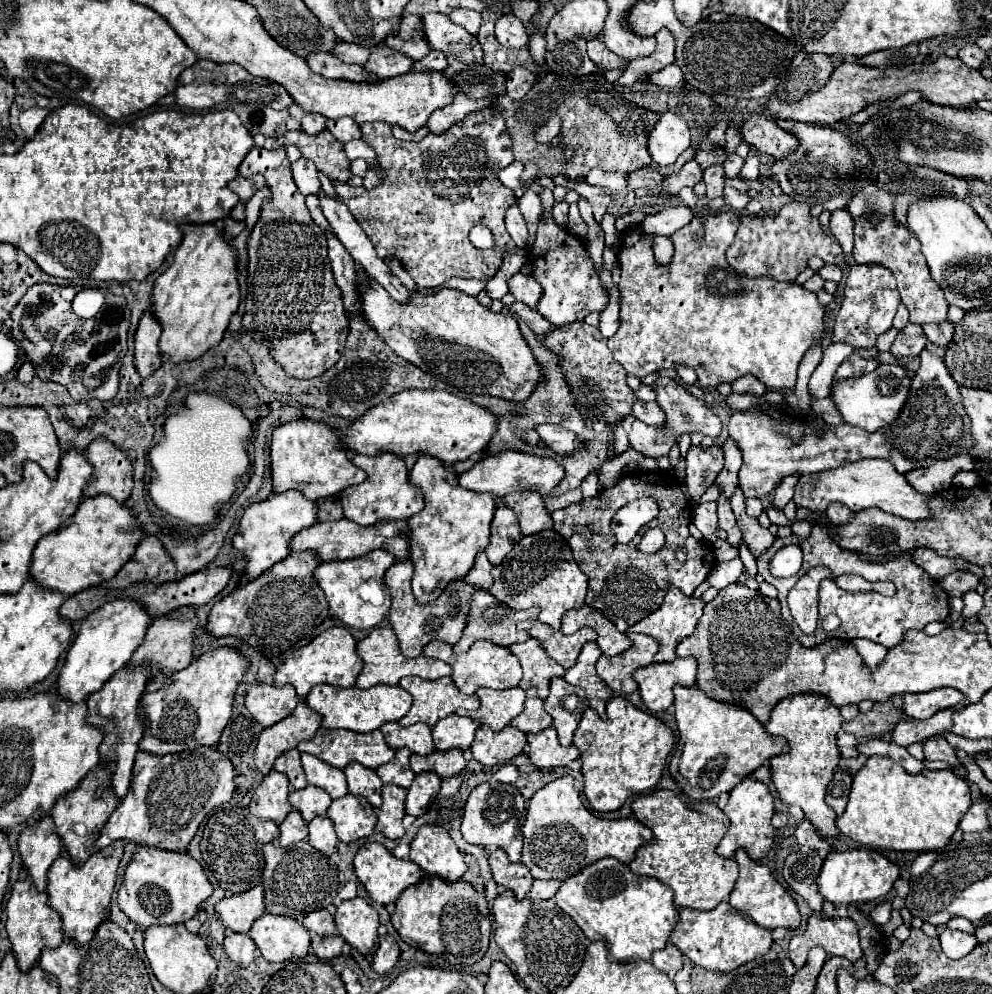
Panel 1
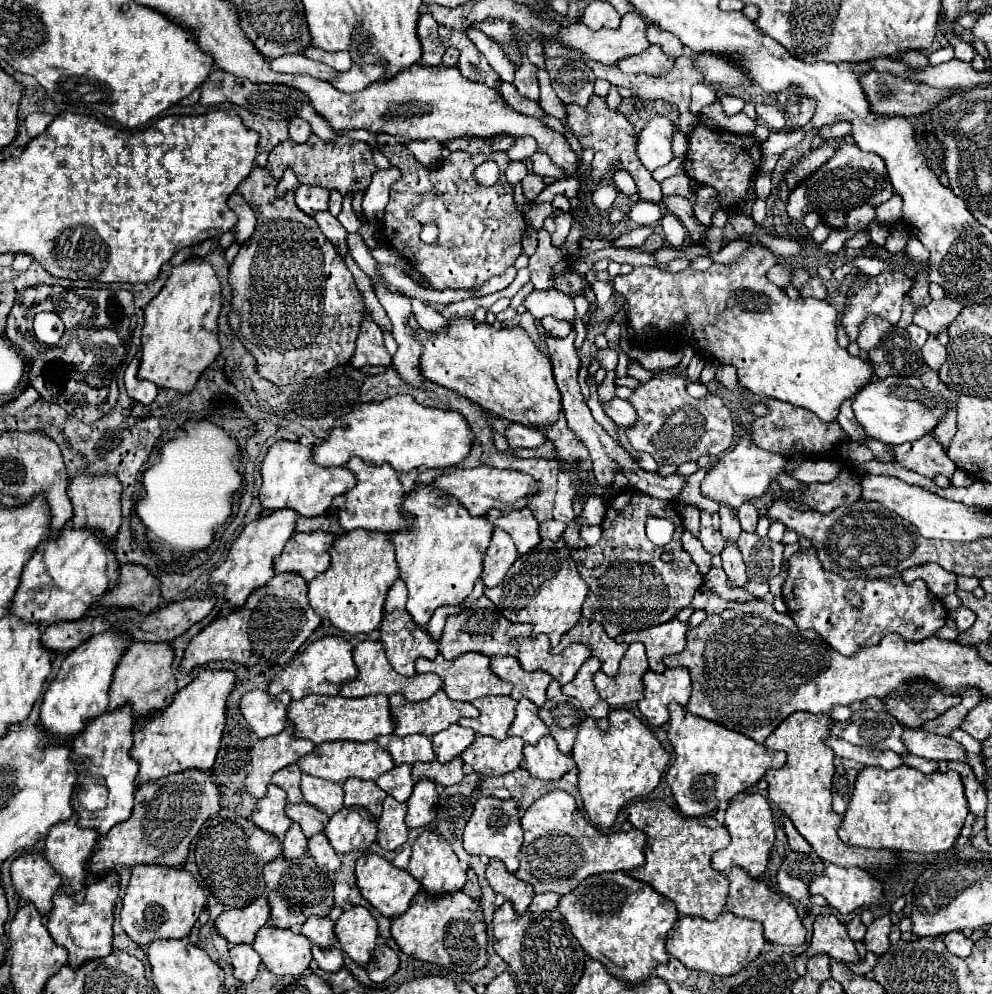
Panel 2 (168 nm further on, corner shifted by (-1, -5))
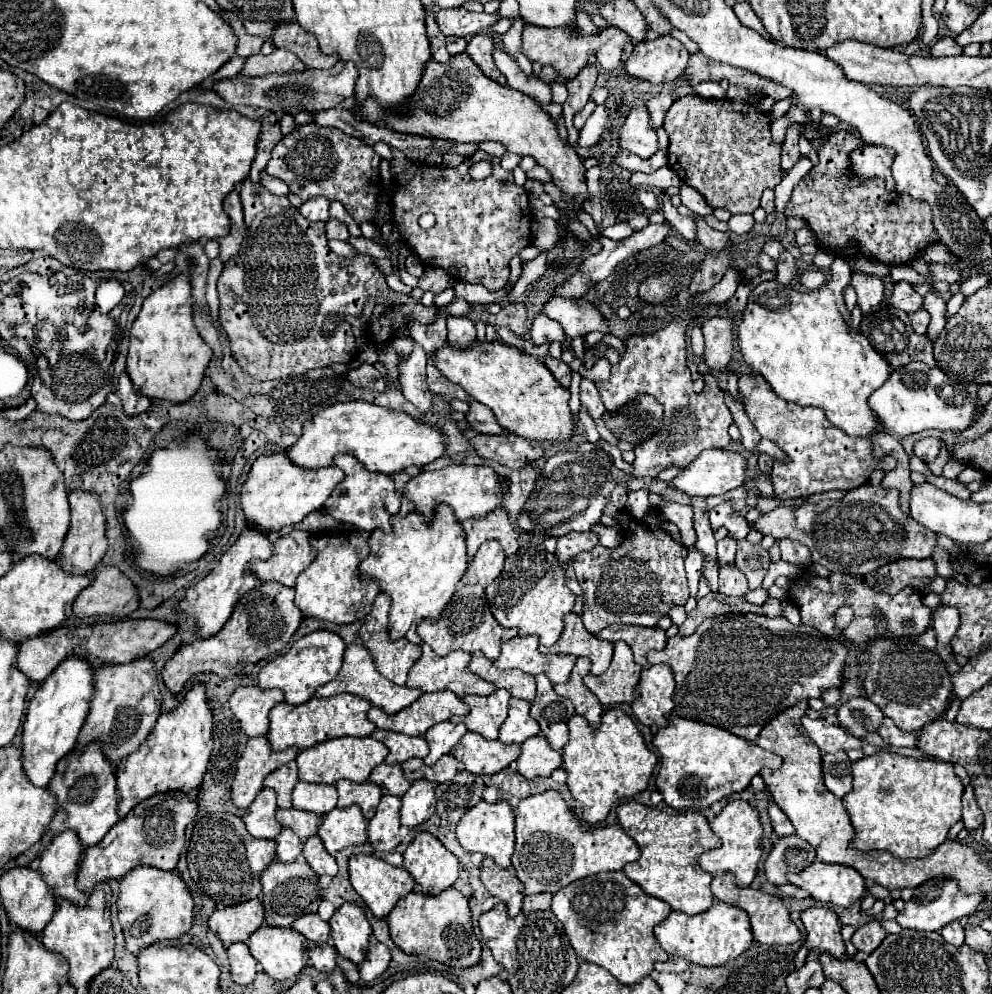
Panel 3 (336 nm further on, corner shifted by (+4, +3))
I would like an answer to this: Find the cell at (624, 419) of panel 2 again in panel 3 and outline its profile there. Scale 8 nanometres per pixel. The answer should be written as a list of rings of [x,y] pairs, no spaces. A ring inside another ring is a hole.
[[[582,378],[582,384],[580,384],[580,402],[582,402],[582,406],[586,408],[586,412],[588,412],[594,420],[602,418],[602,414],[606,412],[606,408],[602,406],[600,394],[598,394],[598,390],[596,390],[596,386],[594,386],[592,380]]]

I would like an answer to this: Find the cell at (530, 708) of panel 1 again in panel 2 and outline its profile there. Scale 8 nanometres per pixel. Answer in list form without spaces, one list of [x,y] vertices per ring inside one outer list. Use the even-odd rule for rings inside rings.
[[[521,698],[517,702],[517,718],[513,720],[513,724],[509,728],[509,736],[519,736],[527,744],[535,744],[535,742],[539,742],[539,738],[543,738],[547,734],[549,734],[549,730],[545,726],[545,722],[539,720],[539,708],[531,700]]]

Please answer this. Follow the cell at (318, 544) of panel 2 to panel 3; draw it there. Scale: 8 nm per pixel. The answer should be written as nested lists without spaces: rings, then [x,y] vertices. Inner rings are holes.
[[[292,530],[286,538],[286,546],[282,552],[282,538],[278,538],[272,556],[266,562],[252,560],[248,572],[256,574],[260,582],[278,582],[292,588],[298,574],[312,564],[316,552],[310,548],[310,534],[302,530]]]

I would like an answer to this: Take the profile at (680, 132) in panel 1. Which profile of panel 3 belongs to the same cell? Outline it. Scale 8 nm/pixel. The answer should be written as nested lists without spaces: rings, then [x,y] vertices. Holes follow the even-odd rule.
[[[644,106],[632,108],[626,122],[620,126],[620,146],[640,158],[650,158],[658,150],[658,138],[650,128]]]

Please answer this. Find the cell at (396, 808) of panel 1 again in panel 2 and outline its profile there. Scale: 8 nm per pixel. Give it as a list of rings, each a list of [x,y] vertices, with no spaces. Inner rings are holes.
[[[387,796],[383,802],[383,814],[377,820],[377,844],[385,850],[397,850],[407,840],[407,824],[405,824],[407,804],[397,802]]]

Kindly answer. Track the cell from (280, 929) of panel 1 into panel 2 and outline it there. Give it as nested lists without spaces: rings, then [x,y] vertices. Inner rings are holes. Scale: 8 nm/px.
[[[265,924],[255,936],[253,948],[261,956],[265,968],[277,976],[299,976],[311,964],[311,942],[303,934],[295,934],[289,928],[279,930]]]

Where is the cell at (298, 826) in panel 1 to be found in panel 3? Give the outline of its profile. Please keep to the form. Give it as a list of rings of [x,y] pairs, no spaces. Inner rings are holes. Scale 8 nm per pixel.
[[[284,828],[278,836],[276,836],[276,858],[278,862],[284,862],[284,864],[290,864],[294,862],[300,854],[302,854],[302,840],[298,836],[294,836],[292,830]]]

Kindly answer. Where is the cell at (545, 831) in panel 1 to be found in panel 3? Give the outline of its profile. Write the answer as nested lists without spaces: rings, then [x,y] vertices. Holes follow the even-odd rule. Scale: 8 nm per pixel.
[[[548,790],[542,794],[528,796],[516,808],[516,848],[512,854],[512,866],[516,870],[516,878],[524,884],[524,896],[548,892],[556,894],[566,888],[574,880],[598,874],[598,872],[616,872],[622,870],[624,864],[634,862],[640,856],[638,844],[620,828],[620,826],[588,826],[578,822],[568,804],[556,790]]]

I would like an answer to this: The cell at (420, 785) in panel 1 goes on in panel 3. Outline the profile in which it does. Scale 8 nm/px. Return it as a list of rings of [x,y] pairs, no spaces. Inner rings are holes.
[[[416,780],[408,788],[408,792],[402,798],[400,808],[400,824],[408,828],[416,828],[418,824],[426,822],[436,810],[436,796],[434,796],[434,784],[426,780]]]

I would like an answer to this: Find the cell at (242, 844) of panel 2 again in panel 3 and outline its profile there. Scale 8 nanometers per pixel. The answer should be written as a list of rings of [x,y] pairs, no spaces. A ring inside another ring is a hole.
[[[206,770],[204,782],[198,792],[198,814],[194,822],[186,828],[186,844],[182,848],[178,874],[192,892],[210,896],[220,906],[234,906],[252,900],[260,894],[260,872],[266,870],[274,860],[276,844],[274,840],[250,838],[244,822],[242,810],[238,810],[230,800],[232,782],[218,780],[214,770]]]

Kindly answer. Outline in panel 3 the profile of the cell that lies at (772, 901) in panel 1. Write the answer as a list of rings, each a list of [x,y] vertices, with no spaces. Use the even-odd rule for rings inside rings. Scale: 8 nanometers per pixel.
[[[730,872],[714,876],[714,880],[712,880],[712,894],[720,902],[726,902],[730,906],[742,908],[748,914],[750,924],[752,924],[752,934],[754,934],[754,940],[758,944],[788,946],[788,944],[794,944],[794,942],[798,942],[802,938],[800,932],[798,932],[798,928],[796,928],[796,924],[792,924],[788,908],[782,904],[780,898],[770,896],[764,890],[752,890],[752,888],[740,888],[740,886],[736,886],[734,884],[734,874],[730,874]]]

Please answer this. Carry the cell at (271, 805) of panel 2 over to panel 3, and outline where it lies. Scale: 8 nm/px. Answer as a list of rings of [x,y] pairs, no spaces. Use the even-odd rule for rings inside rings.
[[[270,788],[260,790],[260,794],[256,796],[256,800],[250,804],[250,808],[246,810],[246,830],[250,832],[252,838],[260,838],[260,840],[274,840],[282,826],[278,826],[274,814],[276,814],[276,794]]]

